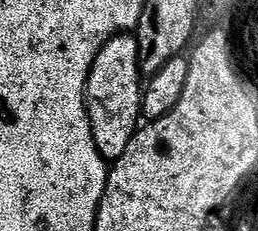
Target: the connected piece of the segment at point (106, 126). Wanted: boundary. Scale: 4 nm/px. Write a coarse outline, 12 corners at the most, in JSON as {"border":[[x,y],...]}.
{"border":[[137,36],[96,55],[86,84],[92,139],[108,163],[137,135]]}

